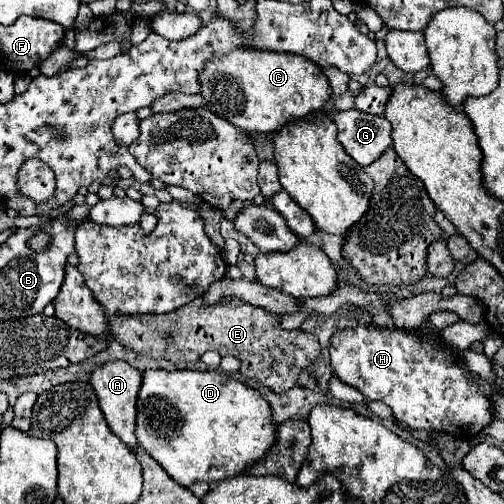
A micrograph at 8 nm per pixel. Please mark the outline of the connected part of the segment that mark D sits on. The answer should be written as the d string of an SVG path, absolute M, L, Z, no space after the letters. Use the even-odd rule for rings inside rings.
M150 369L144 371L138 395L136 437L146 453L154 457L176 483L188 487L194 481L218 483L222 479L240 475L270 451L270 447L276 443L276 427L272 421L270 403L256 389L250 389L228 375L218 371Z

